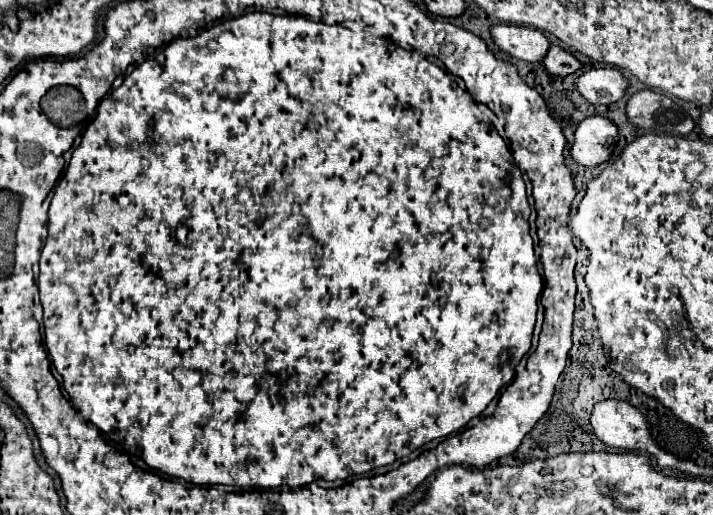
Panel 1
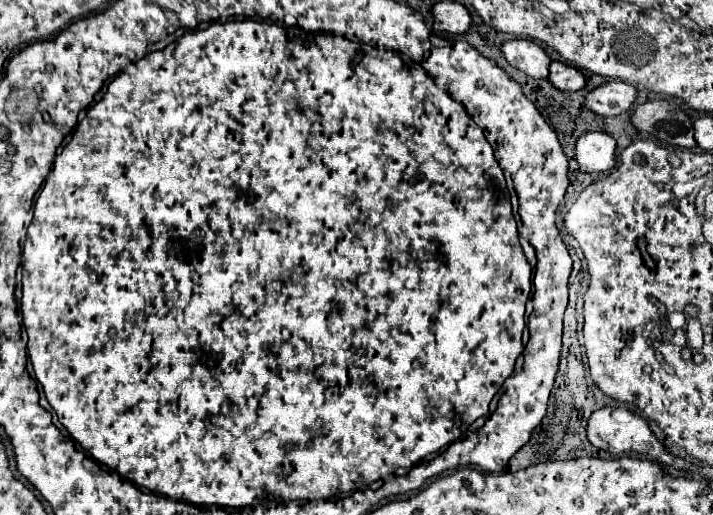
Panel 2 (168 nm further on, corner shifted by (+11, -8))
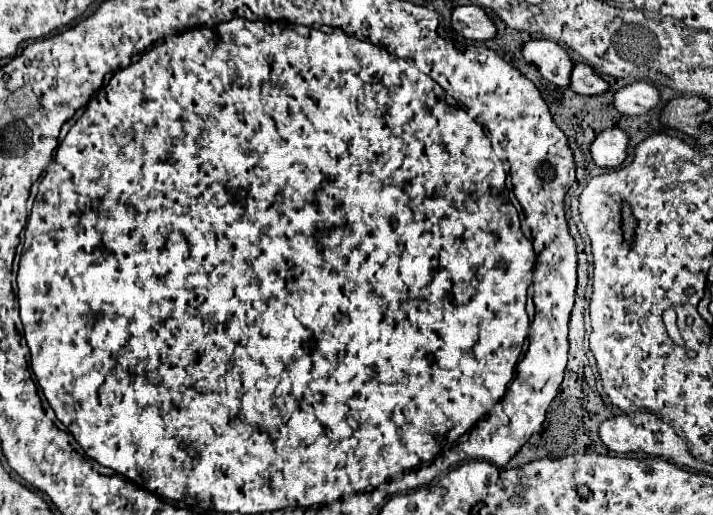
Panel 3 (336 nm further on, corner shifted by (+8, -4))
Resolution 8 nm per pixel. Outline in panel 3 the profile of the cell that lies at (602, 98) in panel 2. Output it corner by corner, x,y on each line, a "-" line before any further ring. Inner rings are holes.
634,82
620,88
614,96
616,110
626,116
640,116
656,108
660,102
660,92
648,82

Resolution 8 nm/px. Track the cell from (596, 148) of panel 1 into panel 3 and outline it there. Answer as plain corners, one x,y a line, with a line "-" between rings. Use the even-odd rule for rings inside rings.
610,128
600,132
592,142
592,158
600,168
616,168
626,160
628,134
620,128

